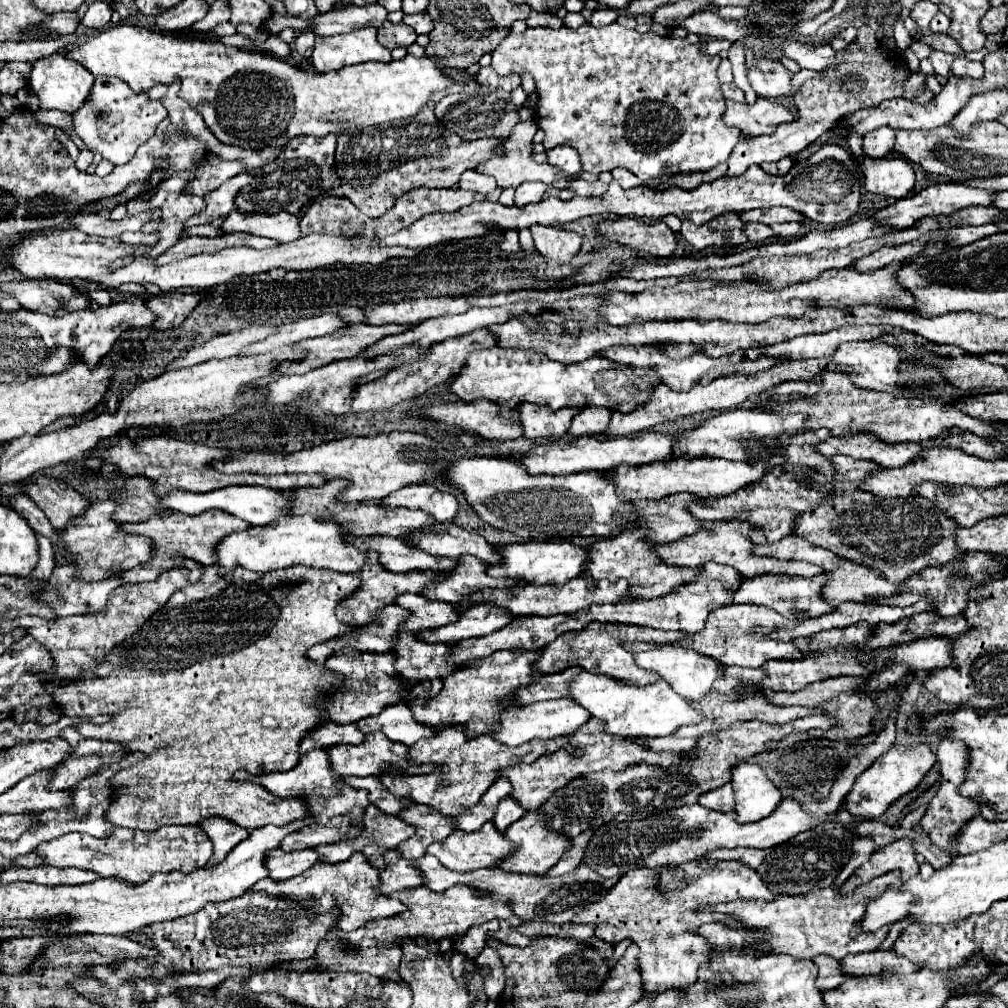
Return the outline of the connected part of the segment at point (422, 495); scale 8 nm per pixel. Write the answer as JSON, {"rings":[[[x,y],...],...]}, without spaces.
{"rings":[[[430,485],[402,487],[402,491],[394,491],[394,495],[380,499],[378,505],[384,509],[422,509],[428,511],[428,515],[434,515],[436,523],[450,523],[458,513],[456,497]]]}

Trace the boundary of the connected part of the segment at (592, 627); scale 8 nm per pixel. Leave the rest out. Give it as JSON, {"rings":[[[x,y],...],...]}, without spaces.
{"rings":[[[590,623],[580,631],[570,631],[560,635],[554,643],[546,645],[546,649],[542,651],[542,655],[538,657],[538,671],[542,671],[544,675],[548,673],[560,673],[572,665],[582,667],[584,671],[590,673],[602,673],[602,675],[610,675],[612,679],[622,679],[622,681],[642,681],[642,683],[654,683],[660,677],[656,677],[654,673],[642,671],[640,667],[636,667],[636,663],[632,663],[632,653],[628,653],[626,649],[622,649],[622,643],[604,631],[606,623]]]}

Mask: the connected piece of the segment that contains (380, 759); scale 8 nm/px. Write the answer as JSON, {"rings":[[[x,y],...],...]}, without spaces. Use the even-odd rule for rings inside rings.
{"rings":[[[372,733],[366,737],[366,743],[350,745],[350,747],[330,747],[330,761],[334,763],[334,771],[340,775],[376,775],[380,769],[402,767],[406,773],[432,773],[436,765],[412,765],[408,761],[408,747],[402,743],[394,743],[386,739],[382,733]]]}

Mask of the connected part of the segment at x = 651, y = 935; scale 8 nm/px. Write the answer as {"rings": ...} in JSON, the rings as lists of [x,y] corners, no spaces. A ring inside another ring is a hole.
{"rings":[[[700,859],[700,861],[688,861],[682,865],[686,877],[690,879],[688,885],[684,889],[674,889],[668,893],[660,891],[660,881],[658,881],[658,871],[650,871],[650,869],[630,869],[626,875],[620,877],[620,881],[606,891],[606,895],[602,895],[602,899],[586,905],[586,911],[578,913],[574,917],[572,923],[594,923],[594,937],[606,941],[606,943],[620,943],[622,939],[630,939],[632,943],[636,943],[640,947],[638,953],[638,969],[642,975],[642,987],[644,991],[662,991],[664,987],[686,987],[692,985],[698,973],[700,963],[704,963],[708,957],[712,955],[710,945],[706,943],[704,937],[700,935],[692,935],[688,933],[694,927],[700,927],[702,923],[714,923],[720,921],[724,925],[734,925],[736,921],[726,917],[726,915],[718,915],[718,913],[710,913],[710,911],[696,911],[702,905],[714,905],[714,901],[736,901],[736,899],[774,899],[774,895],[770,893],[770,889],[762,883],[760,875],[750,869],[748,865],[740,863],[740,861],[714,861],[714,859]]]}

